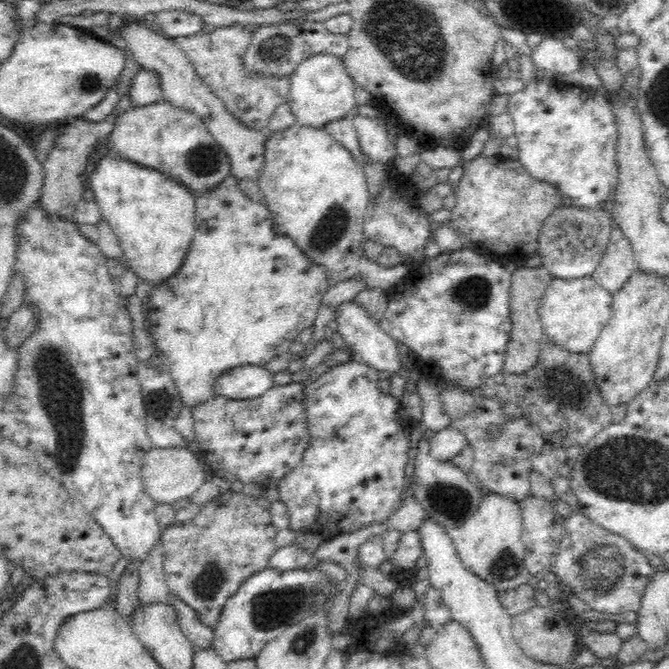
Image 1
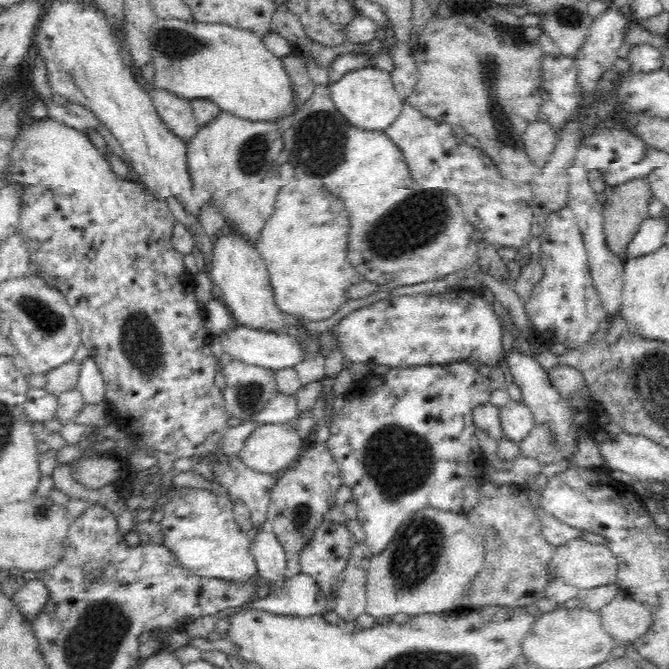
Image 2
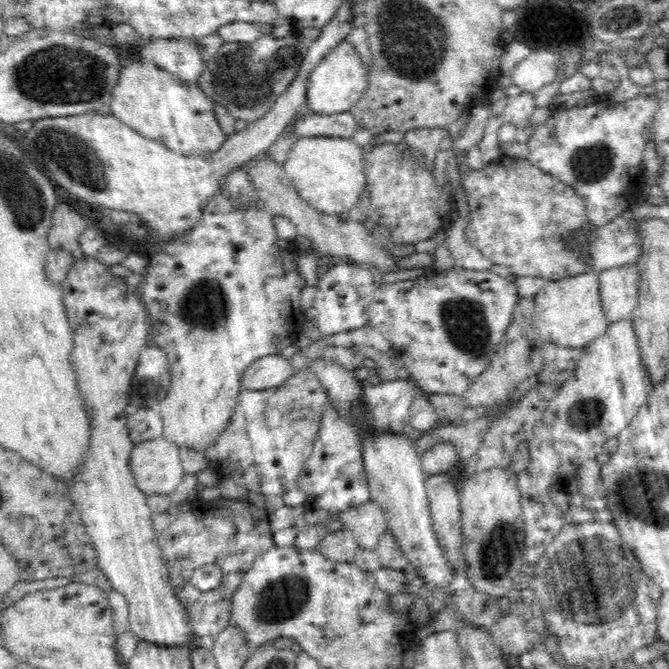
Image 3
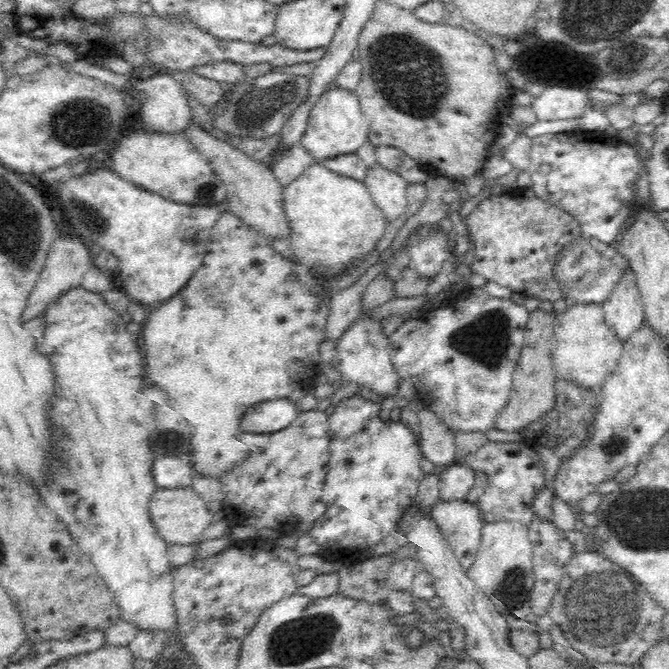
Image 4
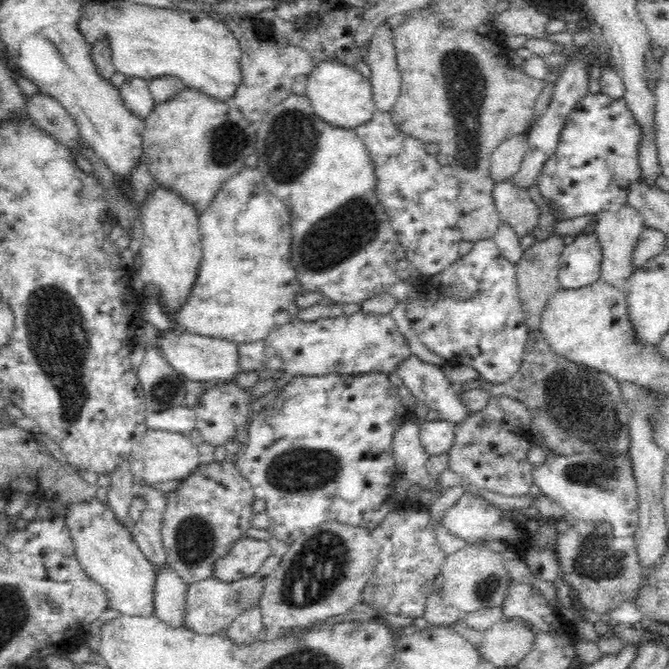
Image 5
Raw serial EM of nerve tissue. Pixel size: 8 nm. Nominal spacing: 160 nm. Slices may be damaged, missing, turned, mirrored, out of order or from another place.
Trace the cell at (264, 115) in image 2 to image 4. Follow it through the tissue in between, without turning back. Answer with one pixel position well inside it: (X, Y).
(42, 120)

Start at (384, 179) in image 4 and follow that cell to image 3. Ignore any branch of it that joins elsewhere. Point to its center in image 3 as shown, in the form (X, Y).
(404, 197)

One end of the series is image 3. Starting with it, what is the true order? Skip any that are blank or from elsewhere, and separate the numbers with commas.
3, 4, 1, 5, 2

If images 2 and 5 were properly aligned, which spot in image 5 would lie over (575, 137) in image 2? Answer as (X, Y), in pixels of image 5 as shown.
(537, 167)

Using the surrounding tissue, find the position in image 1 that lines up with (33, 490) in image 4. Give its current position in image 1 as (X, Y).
(32, 450)

